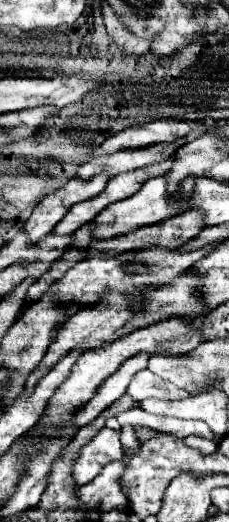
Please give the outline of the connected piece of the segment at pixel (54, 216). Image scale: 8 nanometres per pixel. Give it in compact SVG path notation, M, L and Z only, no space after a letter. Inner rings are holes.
M99 175L95 181L67 181L65 187L49 193L33 211L33 215L25 221L23 229L29 235L31 243L37 243L41 237L51 233L51 229L65 217L65 213L79 201L87 201L97 197L107 185L107 177Z

